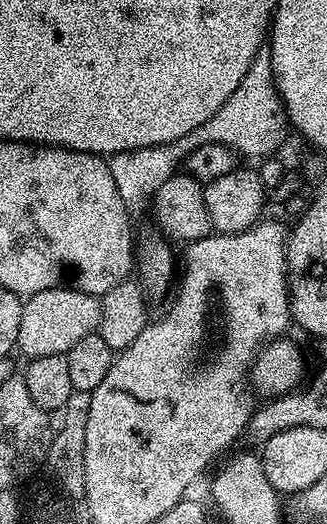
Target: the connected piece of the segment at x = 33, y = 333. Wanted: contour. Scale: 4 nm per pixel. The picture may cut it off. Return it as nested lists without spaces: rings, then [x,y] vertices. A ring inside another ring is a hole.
[[[58,287],[28,294],[24,298],[19,319],[16,348],[25,359],[43,355],[64,355],[87,335],[98,332],[101,323],[101,302],[82,289]]]

